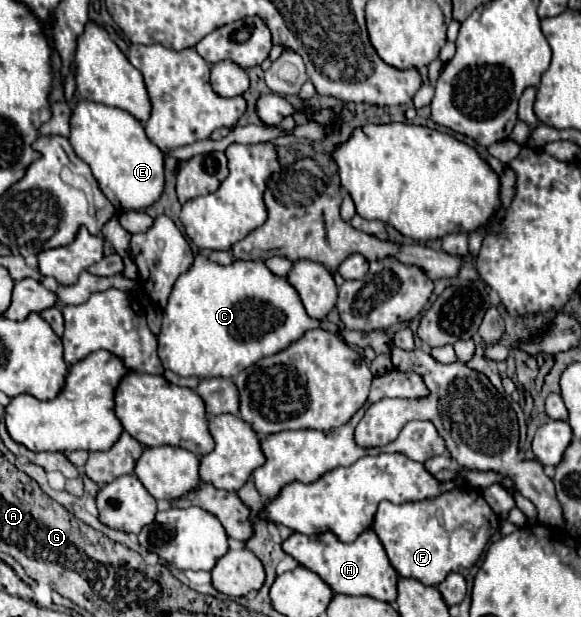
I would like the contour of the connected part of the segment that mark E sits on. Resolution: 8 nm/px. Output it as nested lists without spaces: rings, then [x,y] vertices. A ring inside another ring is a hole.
[[[80,100],[72,108],[70,144],[80,160],[84,160],[104,196],[114,204],[116,212],[140,210],[154,204],[164,190],[164,154],[146,136],[140,120],[132,114],[98,102]]]

